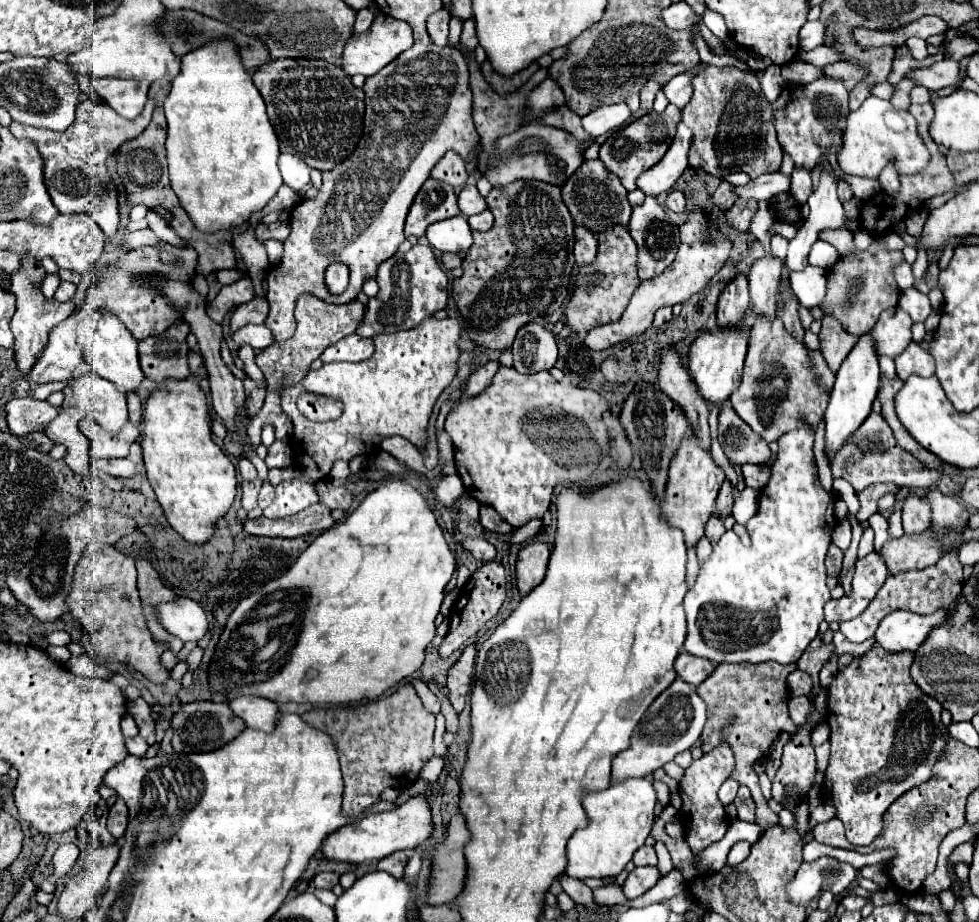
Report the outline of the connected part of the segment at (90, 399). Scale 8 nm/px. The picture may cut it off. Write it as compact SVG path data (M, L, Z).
M95 372L81 374L73 382L73 394L83 404L87 414L95 416L95 420L109 432L117 432L123 422L127 422L127 398L125 394L111 382Z

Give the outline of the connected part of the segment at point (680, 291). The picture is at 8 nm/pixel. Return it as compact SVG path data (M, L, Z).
M699 210L691 212L685 226L681 226L681 244L679 244L677 258L673 260L673 264L667 266L667 270L663 274L659 274L657 278L653 278L649 282L641 282L641 286L635 290L623 318L619 322L607 324L607 326L593 328L585 336L583 344L587 348L591 348L591 350L607 350L607 348L611 348L615 344L637 338L651 326L653 314L659 308L669 306L669 304L681 304L687 298L691 298L695 292L703 290L709 284L709 280L723 268L723 264L727 262L729 252L731 252L731 242L729 240L725 240L721 236L715 236L711 240L709 234L711 234L711 228L707 226L707 216L703 212L699 212Z

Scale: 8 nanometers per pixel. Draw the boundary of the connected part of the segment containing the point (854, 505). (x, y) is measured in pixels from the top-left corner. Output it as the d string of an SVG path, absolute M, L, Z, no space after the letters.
M835 478L835 480L833 480L833 492L835 492L841 500L845 500L845 504L847 504L847 508L849 508L849 514L855 516L855 514L859 512L857 494L855 494L853 486L849 486L843 478Z

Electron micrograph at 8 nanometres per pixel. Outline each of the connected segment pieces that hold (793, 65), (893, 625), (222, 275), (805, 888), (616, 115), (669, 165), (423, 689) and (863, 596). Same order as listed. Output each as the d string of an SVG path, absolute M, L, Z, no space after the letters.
M793 60L783 66L781 74L783 74L785 82L789 82L789 84L807 84L807 82L813 82L815 78L819 78L823 74L823 68Z
M941 608L929 616L913 614L907 610L891 612L889 616L885 616L881 620L875 640L887 652L901 652L901 650L915 652L927 638L929 630L941 626L947 620L947 614L949 614L949 610L945 610L945 608Z
M231 268L231 270L221 270L221 272L217 272L217 280L219 280L221 284L231 284L231 282L235 282L237 278L243 278L243 272L241 272L239 268Z
M821 856L813 862L801 864L795 878L787 884L787 894L793 902L807 906L815 894L821 894L823 890L829 890L833 894L843 892L855 876L857 870L851 864Z
M621 102L613 106L601 106L593 110L591 114L585 114L581 118L581 124L585 132L597 138L597 136L605 136L605 134L621 130L623 126L629 124L629 120L631 120L631 110L627 108L627 104Z
M683 122L677 128L675 140L669 146L667 154L659 160L659 164L651 166L637 178L637 188L643 190L647 196L659 196L673 188L677 178L687 170L687 152L691 146L691 130L683 126Z
M417 680L417 682L413 682L413 686L415 686L415 690L417 690L417 694L419 694L421 702L423 702L423 706L425 706L431 714L439 714L441 711L441 703L439 698L429 690L429 686L427 686L427 684L421 684L419 680Z
M871 552L863 560L857 560L855 576L851 580L851 592L843 594L839 600L829 600L825 606L825 620L827 622L843 622L851 620L871 604L871 598L879 592L879 588L887 580L885 562Z

